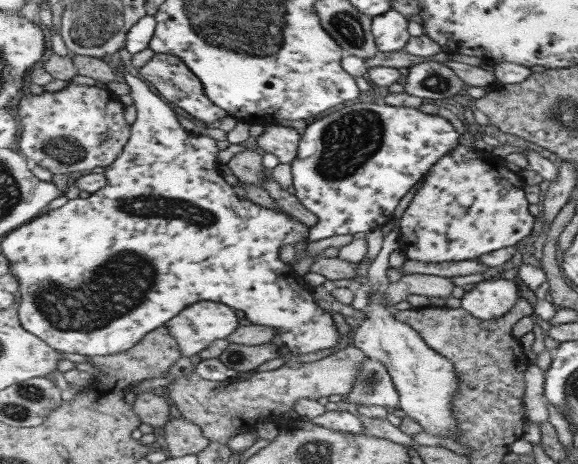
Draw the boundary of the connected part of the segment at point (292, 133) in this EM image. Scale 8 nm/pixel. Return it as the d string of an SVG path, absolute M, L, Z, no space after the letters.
M279 124L265 126L264 132L250 144L263 153L274 154L282 164L291 165L298 158L301 136L294 128Z

